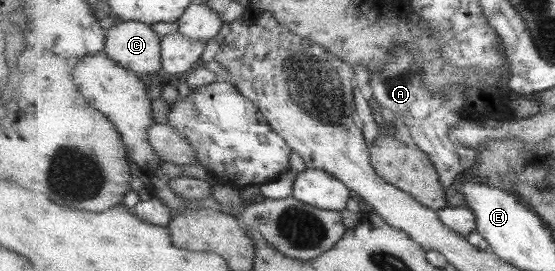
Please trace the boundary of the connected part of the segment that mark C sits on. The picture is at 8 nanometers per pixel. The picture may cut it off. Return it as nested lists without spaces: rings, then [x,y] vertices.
[[[123,21],[109,28],[104,52],[139,77],[151,76],[163,65],[161,38],[141,21]]]

